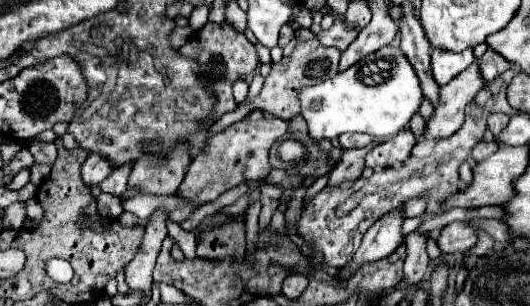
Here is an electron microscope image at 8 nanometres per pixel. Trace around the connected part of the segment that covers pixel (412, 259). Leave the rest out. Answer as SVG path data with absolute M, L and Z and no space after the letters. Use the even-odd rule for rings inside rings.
M414 231L404 237L406 243L406 261L404 261L404 279L408 283L420 283L424 273L428 271L430 259L426 255L426 243L432 237L432 233Z

